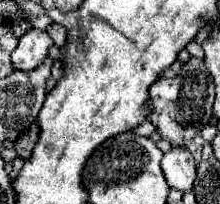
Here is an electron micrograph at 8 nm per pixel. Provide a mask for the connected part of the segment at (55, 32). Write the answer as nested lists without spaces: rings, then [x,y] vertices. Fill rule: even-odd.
[[[52,24],[46,32],[50,34],[50,38],[54,40],[54,44],[56,44],[58,48],[64,46],[64,42],[66,42],[66,28],[64,28],[64,26],[60,26],[60,24]]]

